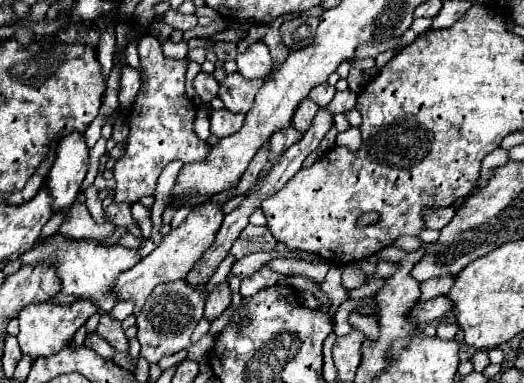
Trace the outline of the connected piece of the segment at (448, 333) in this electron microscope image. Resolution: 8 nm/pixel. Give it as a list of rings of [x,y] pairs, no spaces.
[[[441,321],[437,323],[437,337],[441,339],[453,339],[459,331],[459,325],[457,323],[447,323],[447,321]]]

